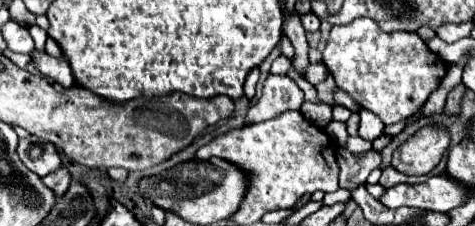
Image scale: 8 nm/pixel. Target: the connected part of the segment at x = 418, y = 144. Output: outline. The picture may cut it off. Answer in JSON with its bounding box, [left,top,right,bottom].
[391,125,449,175]

